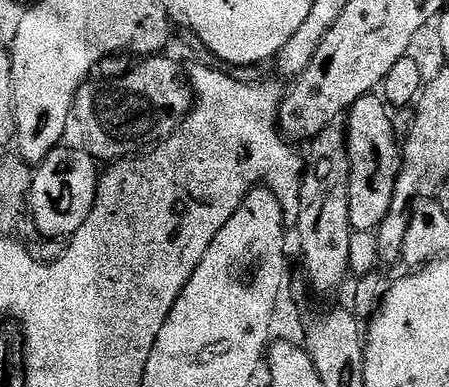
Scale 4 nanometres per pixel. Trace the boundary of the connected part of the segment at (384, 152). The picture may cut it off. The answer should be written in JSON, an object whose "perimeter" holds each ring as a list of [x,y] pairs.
{"perimeter":[[[377,93],[365,94],[348,112],[344,122],[350,157],[350,229],[377,231],[392,208],[396,180],[402,167],[400,138],[394,135],[391,111]]]}

